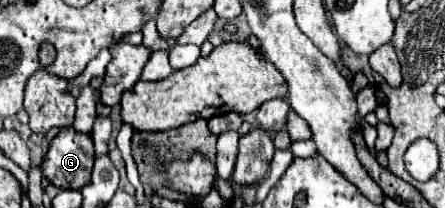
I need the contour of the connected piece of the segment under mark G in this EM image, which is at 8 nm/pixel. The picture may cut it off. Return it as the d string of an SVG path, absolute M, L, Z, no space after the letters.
M72 127L62 129L42 157L42 177L60 189L82 189L90 183L94 147L90 135L80 135Z

